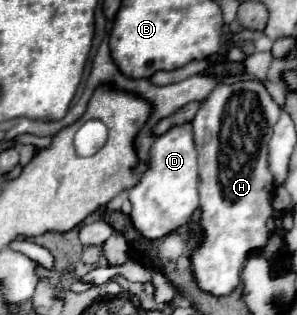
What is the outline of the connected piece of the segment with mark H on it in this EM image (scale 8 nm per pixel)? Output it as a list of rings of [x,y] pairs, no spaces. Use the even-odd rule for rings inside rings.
[[[242,80],[234,84],[216,84],[216,88],[200,102],[200,108],[192,120],[194,142],[198,152],[198,172],[200,172],[200,226],[204,230],[204,240],[200,248],[192,254],[192,270],[198,286],[214,296],[226,296],[240,284],[240,272],[254,250],[260,250],[268,242],[268,218],[272,218],[272,192],[274,182],[266,164],[268,142],[272,128],[280,118],[280,106],[274,102],[266,86],[258,80]]]

